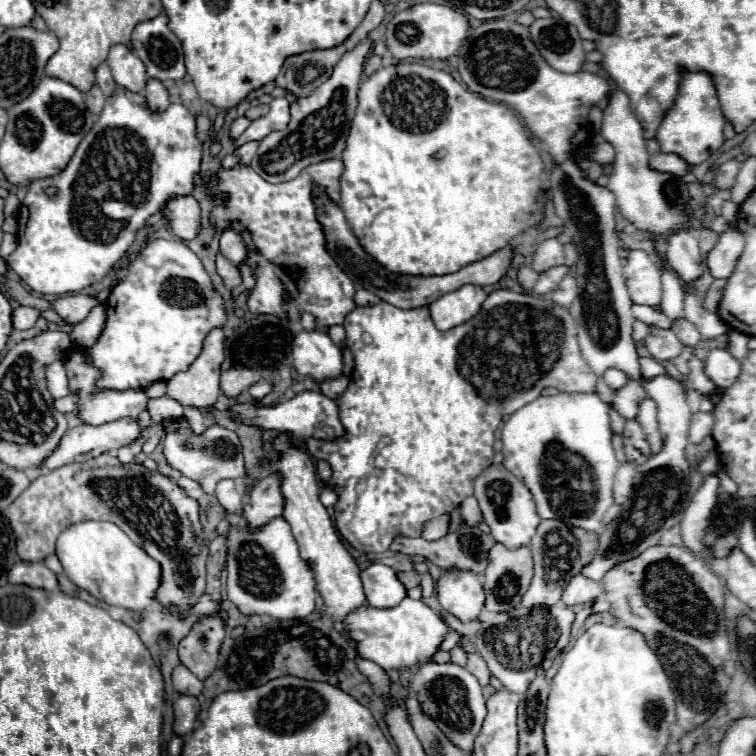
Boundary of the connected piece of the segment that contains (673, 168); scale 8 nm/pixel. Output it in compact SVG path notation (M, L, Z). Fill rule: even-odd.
M656 139L648 141L648 155L650 155L650 167L656 171L666 171L666 173L672 173L678 177L682 177L690 171L688 163L684 163L684 159L680 159L680 155L662 153Z

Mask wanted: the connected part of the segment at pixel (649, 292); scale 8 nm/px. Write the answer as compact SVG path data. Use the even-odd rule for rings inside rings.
M630 251L628 263L624 267L626 285L630 297L638 305L660 305L662 301L662 281L660 269L644 251Z

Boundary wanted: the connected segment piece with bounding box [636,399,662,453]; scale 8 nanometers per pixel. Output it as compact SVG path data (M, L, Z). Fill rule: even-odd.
M646 399L646 401L640 403L640 411L638 411L636 421L642 427L646 441L652 447L652 453L658 453L662 449L662 437L660 437L658 421L656 421L656 403L652 399Z

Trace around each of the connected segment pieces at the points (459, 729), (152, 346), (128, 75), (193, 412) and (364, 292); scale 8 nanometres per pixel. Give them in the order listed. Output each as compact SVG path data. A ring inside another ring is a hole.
M424 663L416 669L412 679L412 689L416 691L416 697L420 699L422 711L468 755L472 755L472 747L476 741L476 735L480 733L482 721L486 717L486 701L482 697L482 687L478 679L468 673L464 667L456 663Z
M156 239L136 257L130 265L130 271L122 283L112 289L112 295L106 301L106 327L96 345L88 351L92 363L102 371L102 377L96 381L98 389L144 389L154 381L168 381L174 373L186 371L192 361L202 351L202 341L214 327L224 327L226 311L222 297L214 291L208 273L204 271L200 259L188 249L180 239Z
M112 45L108 53L108 65L112 69L112 77L120 87L126 87L130 91L142 93L148 81L148 75L144 71L144 63L128 51L126 45Z
M186 407L184 415L190 419L190 429L194 433L202 433L206 429L206 417L208 415L202 409L198 409L198 407Z
M358 289L354 295L354 301L356 301L356 305L376 305L380 299L368 289Z

